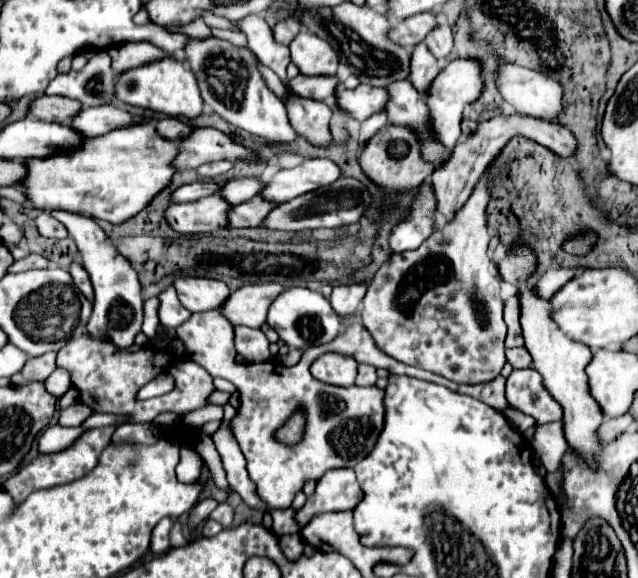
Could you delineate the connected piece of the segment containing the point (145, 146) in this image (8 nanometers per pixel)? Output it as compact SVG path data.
M137 122L97 138L83 138L77 148L47 158L27 158L23 160L27 168L23 180L27 200L39 208L71 210L121 224L141 212L169 184L175 174L171 158L175 158L177 144L161 140L155 134L155 124Z

